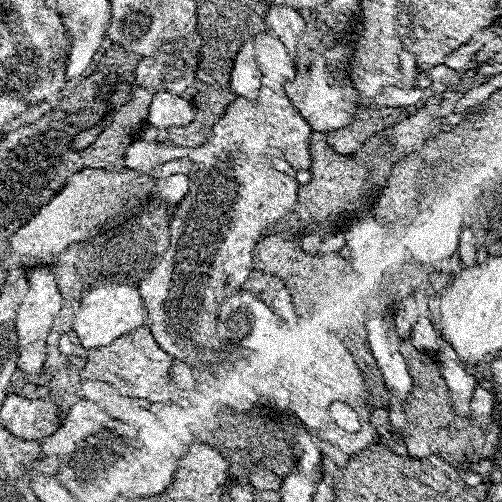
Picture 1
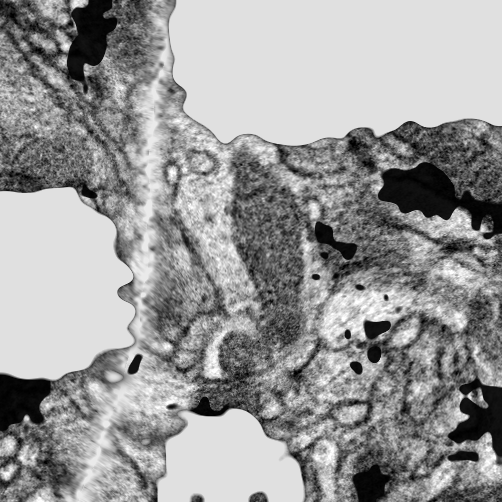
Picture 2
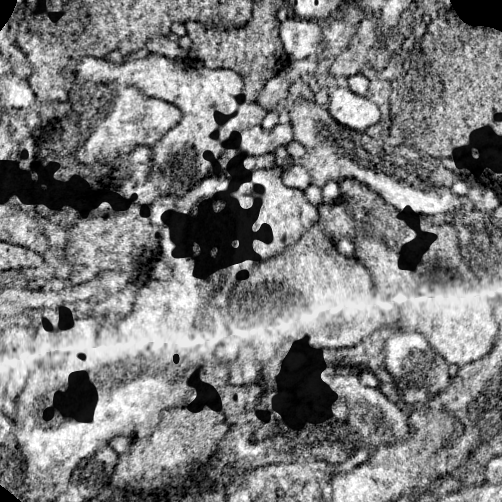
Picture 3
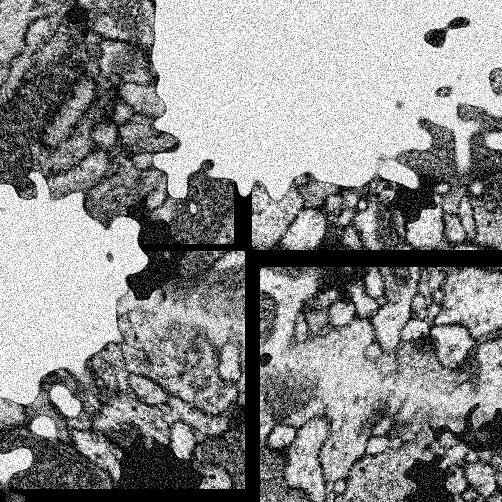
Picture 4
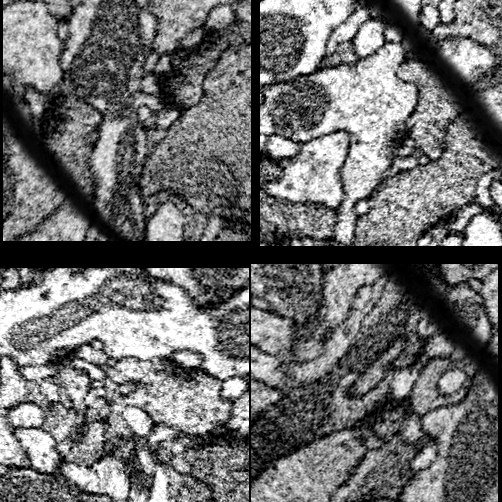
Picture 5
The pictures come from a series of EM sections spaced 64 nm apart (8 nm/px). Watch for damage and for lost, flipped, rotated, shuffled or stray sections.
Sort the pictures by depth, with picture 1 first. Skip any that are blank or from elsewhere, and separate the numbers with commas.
1, 2, 4, 5, 3

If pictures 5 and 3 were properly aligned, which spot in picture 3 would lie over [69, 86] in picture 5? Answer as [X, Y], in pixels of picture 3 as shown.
[465, 269]

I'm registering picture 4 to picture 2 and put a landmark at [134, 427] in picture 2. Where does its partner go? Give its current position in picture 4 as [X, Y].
[360, 419]

